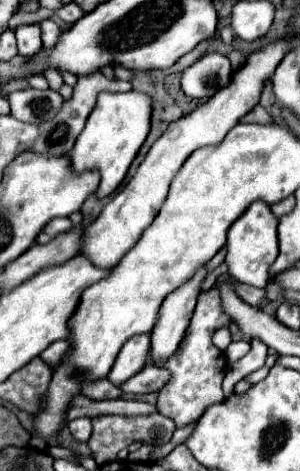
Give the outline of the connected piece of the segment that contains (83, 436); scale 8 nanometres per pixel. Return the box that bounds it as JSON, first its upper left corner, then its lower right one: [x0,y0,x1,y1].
[68,417,92,443]

